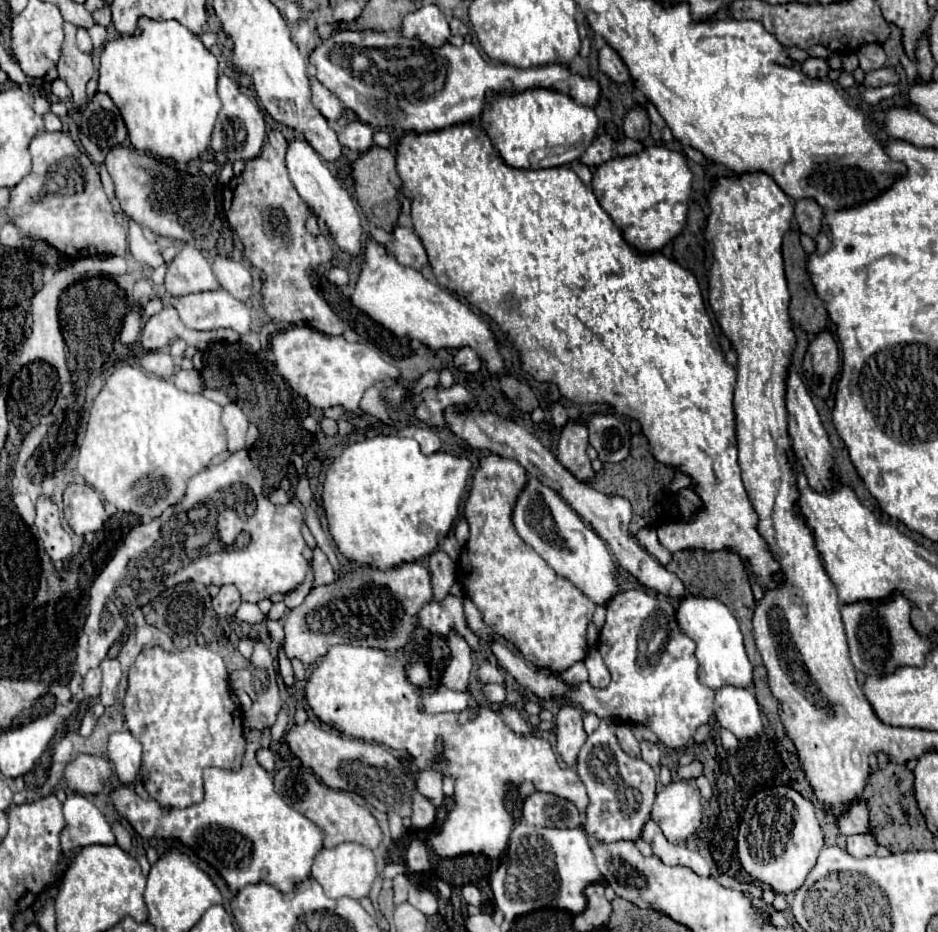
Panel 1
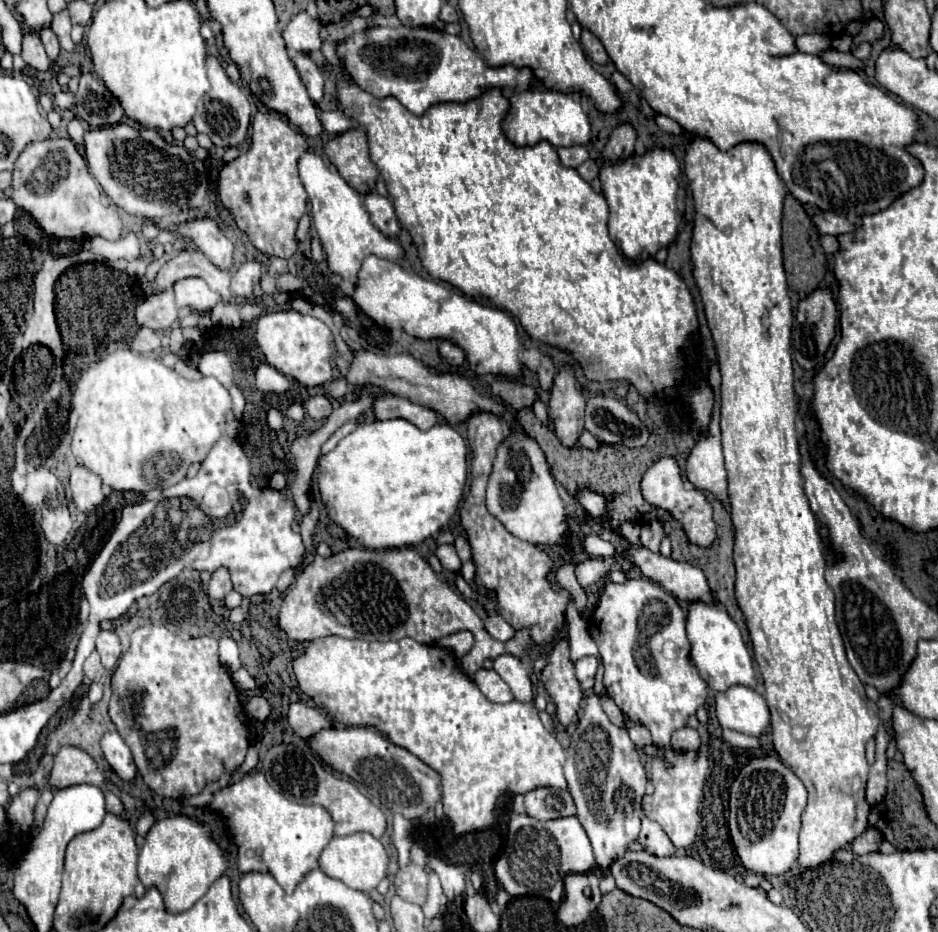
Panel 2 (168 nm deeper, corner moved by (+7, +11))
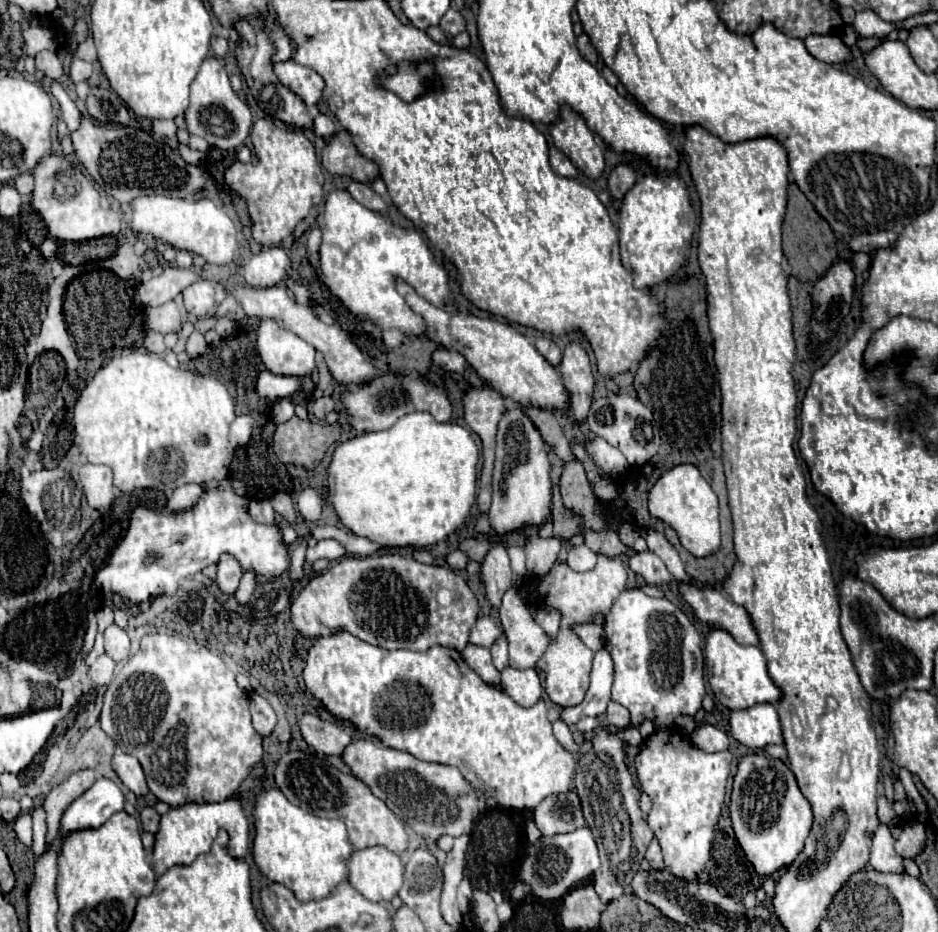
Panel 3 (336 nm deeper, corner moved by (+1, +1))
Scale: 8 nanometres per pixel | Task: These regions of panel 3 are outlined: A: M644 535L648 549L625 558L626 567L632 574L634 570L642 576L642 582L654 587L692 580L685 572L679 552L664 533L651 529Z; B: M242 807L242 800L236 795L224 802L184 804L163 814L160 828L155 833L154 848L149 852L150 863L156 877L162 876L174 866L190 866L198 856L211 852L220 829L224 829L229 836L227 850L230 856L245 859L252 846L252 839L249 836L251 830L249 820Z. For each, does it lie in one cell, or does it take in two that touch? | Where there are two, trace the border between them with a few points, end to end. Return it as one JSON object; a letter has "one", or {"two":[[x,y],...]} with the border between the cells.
{"A":{"two":[[647,549],[653,551],[663,562],[673,581]]},"B":"one"}

